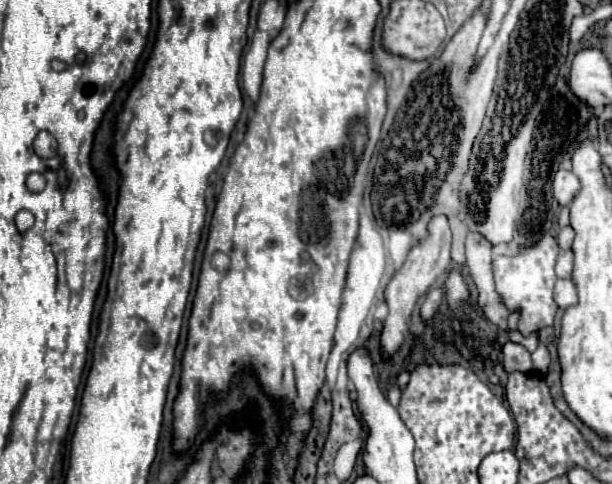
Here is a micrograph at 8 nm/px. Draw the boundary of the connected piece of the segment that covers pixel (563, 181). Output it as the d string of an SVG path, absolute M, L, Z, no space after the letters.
M558 169L552 177L552 193L554 193L554 199L560 203L560 205L568 205L576 191L580 189L580 181L576 179L576 175L572 171L564 171L564 169Z

